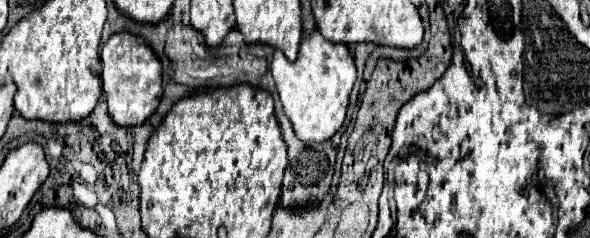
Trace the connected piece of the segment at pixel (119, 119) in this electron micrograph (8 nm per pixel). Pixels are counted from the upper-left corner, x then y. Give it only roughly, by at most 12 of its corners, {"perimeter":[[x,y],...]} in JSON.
{"perimeter":[[144,40],[102,46],[102,90],[118,126],[160,104],[162,66]]}

